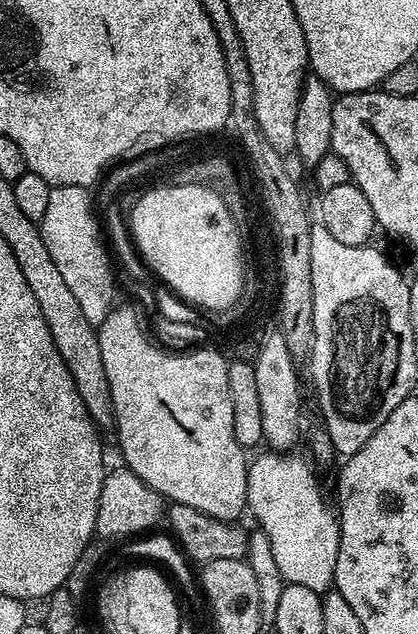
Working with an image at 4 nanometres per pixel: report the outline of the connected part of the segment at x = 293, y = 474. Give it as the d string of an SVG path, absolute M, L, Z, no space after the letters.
M266 451L252 460L247 467L247 509L259 520L258 528L269 535L273 543L273 556L281 570L284 582L297 587L309 587L309 591L326 594L335 583L337 551L339 550L339 522L336 514L327 506L323 489L311 470L312 462L298 457L295 451Z

